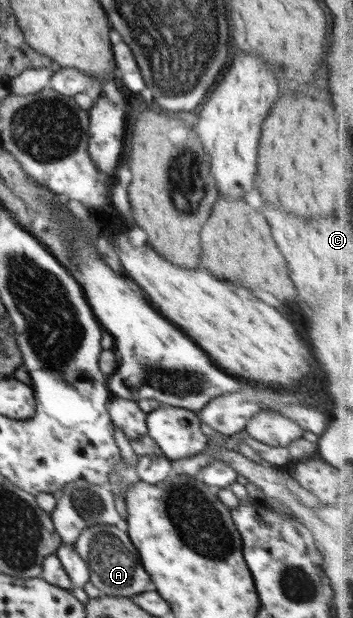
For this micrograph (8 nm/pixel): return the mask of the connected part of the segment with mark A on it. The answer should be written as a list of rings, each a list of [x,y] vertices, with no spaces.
[[[95,524],[86,527],[77,538],[74,550],[87,563],[91,571],[90,582],[98,587],[105,596],[130,597],[143,593],[147,583],[151,581],[150,575],[145,571],[140,562],[140,555],[134,545],[125,547],[119,537],[113,535],[103,527]]]

